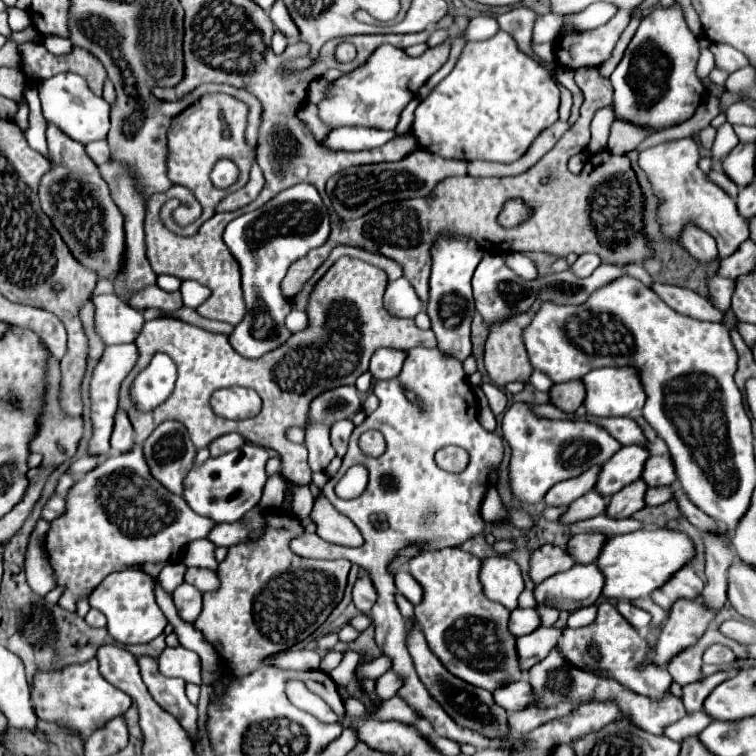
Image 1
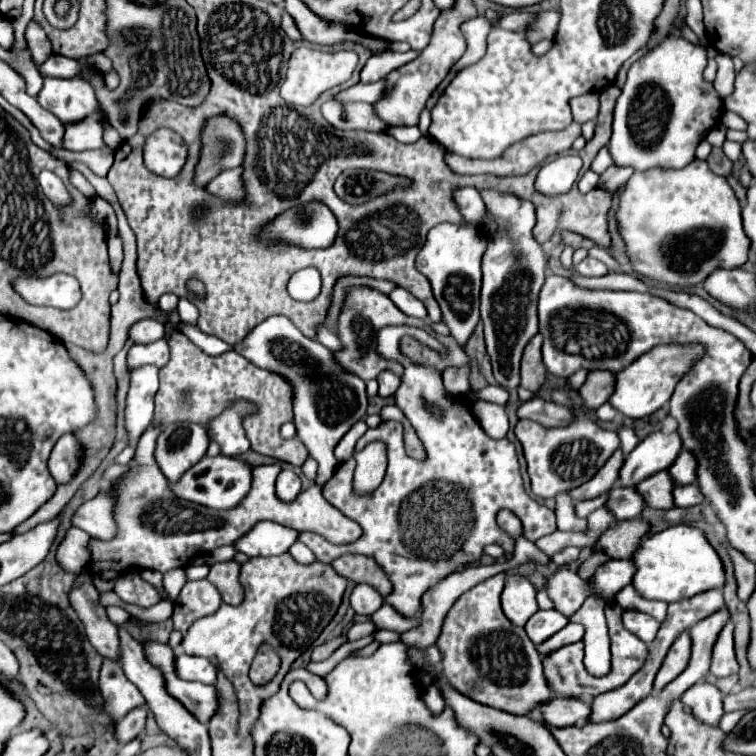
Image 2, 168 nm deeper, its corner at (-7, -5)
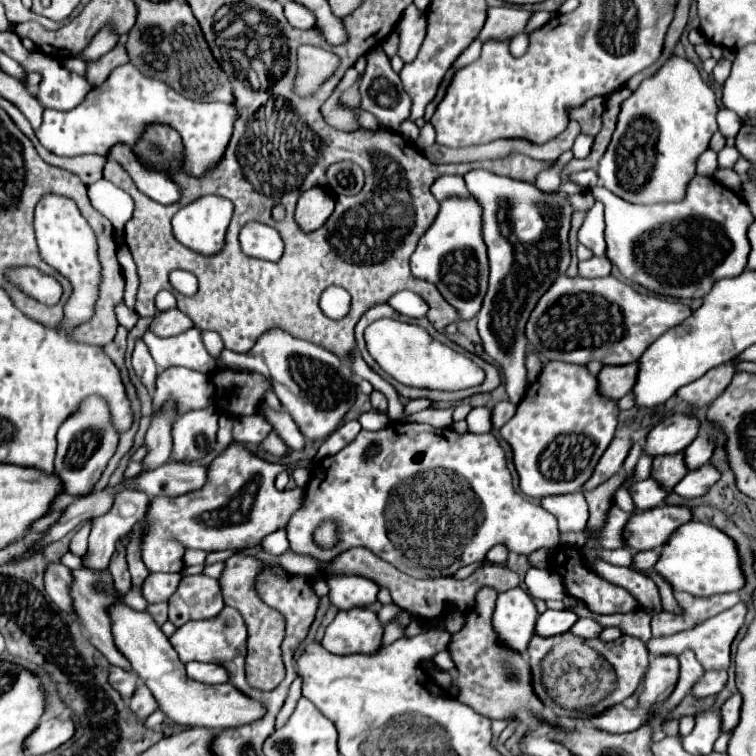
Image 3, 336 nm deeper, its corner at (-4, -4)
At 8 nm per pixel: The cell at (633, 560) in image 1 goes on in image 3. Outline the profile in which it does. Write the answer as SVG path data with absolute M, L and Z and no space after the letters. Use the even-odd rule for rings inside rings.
M690 521L682 525L670 537L670 541L662 547L660 559L654 569L676 591L692 589L690 595L696 595L696 597L708 597L716 593L734 593L734 591L740 591L746 583L736 541L728 537L724 531L720 531L718 527L700 523L700 521Z

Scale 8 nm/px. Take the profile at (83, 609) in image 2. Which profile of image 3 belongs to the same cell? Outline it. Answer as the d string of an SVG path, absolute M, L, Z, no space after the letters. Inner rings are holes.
M62 563L48 565L48 569L44 571L46 595L52 599L52 603L56 603L66 613L72 613L72 599L68 595L70 593L70 583L72 583L70 569L64 567Z

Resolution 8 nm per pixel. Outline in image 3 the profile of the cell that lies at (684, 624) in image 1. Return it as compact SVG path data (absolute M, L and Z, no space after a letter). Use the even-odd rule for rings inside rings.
M654 657L644 677L644 691L638 695L638 705L664 703L678 681L678 659L676 657Z

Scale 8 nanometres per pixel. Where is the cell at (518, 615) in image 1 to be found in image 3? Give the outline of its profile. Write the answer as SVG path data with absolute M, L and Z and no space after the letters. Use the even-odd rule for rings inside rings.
M548 609L548 611L544 611L538 617L536 633L542 635L542 637L558 635L558 633L568 631L576 621L578 621L578 617L570 609L564 609L564 611L552 611L552 609Z

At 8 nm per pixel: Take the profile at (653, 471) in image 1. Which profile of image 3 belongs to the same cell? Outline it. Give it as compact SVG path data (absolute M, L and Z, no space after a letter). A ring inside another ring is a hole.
M698 435L698 437L686 447L686 451L684 451L688 469L698 469L698 467L702 467L706 461L710 461L710 457L712 457L712 453L714 453L714 447L716 447L714 439L710 439L710 437L700 437L700 435Z

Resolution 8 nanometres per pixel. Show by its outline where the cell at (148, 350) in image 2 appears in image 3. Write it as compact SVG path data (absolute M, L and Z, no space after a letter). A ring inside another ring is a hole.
M198 327L168 339L156 337L150 329L146 329L144 341L160 371L172 365L182 365L200 373L212 373L216 369L216 359L206 351L202 343L202 331Z

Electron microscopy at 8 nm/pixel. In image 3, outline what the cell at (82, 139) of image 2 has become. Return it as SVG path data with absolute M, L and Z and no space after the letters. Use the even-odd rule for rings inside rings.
M126 63L116 67L102 85L92 87L78 107L70 111L44 109L42 125L35 133L42 147L54 155L66 157L96 153L108 159L108 151L122 143L132 149L142 167L148 171L158 171L150 161L142 159L134 147L150 123L168 123L168 127L176 129L182 137L182 173L190 177L204 177L212 173L212 169L224 157L236 117L236 107L230 103L190 101L164 81L144 77L144 73L140 73L132 63Z

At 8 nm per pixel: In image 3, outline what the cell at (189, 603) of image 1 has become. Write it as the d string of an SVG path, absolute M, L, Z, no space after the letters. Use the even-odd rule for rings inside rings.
M204 573L184 575L168 603L168 619L176 627L182 627L184 623L196 619L212 619L224 609L220 583L206 577Z

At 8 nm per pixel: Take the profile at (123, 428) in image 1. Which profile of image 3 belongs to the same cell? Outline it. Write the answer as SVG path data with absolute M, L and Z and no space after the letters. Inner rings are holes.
M142 337L136 339L134 353L132 353L132 367L134 367L136 375L142 379L142 383L152 391L154 383L156 383L158 369L156 369L156 363L152 361L152 355L148 353L148 347L144 345Z

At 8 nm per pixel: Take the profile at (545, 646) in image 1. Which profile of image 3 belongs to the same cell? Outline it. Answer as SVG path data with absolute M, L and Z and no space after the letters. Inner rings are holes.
M582 617L570 631L582 639L592 639L592 637L600 635L600 629L604 629L604 627L598 621L592 621L590 617Z

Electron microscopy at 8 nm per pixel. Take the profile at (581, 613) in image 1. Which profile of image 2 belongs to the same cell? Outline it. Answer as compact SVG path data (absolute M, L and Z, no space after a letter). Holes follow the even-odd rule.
M590 596L571 617L570 622L579 622L585 628L585 668L593 676L603 676L611 668L609 634L605 617L606 603Z

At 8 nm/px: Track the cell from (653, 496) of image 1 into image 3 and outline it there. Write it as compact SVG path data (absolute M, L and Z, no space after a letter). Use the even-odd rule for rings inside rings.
M706 463L700 469L688 471L688 475L674 487L674 491L682 497L702 497L718 479L720 471L712 463Z

